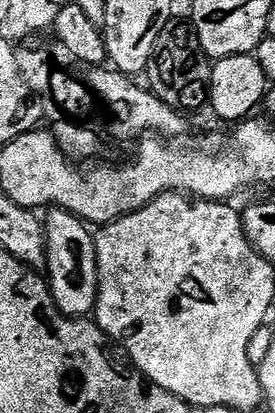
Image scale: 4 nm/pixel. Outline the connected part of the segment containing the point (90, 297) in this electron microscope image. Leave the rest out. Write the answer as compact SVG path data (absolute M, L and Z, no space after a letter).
M52 209L47 215L43 220L44 246L48 249L46 282L52 292L52 299L64 315L72 318L89 316L95 310L96 282L100 276L93 232L89 224L66 210Z

